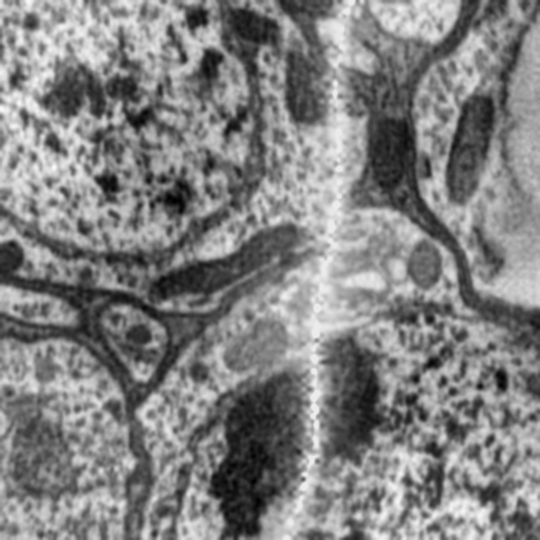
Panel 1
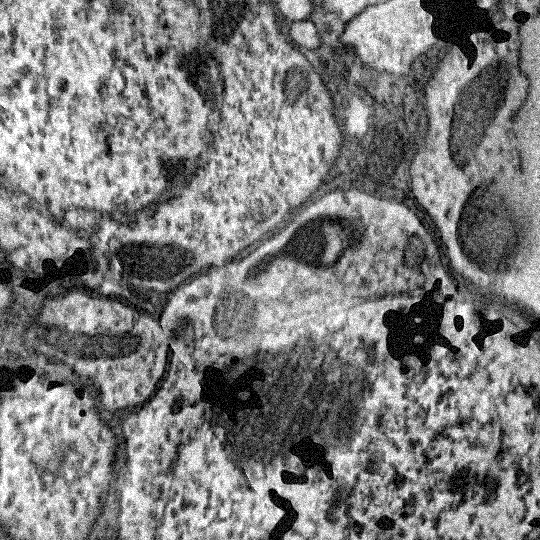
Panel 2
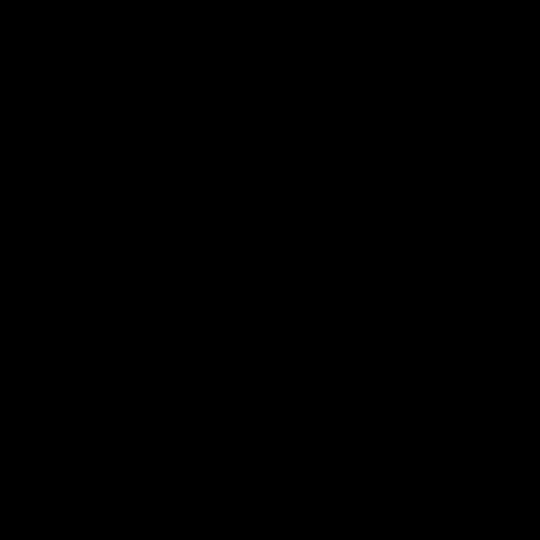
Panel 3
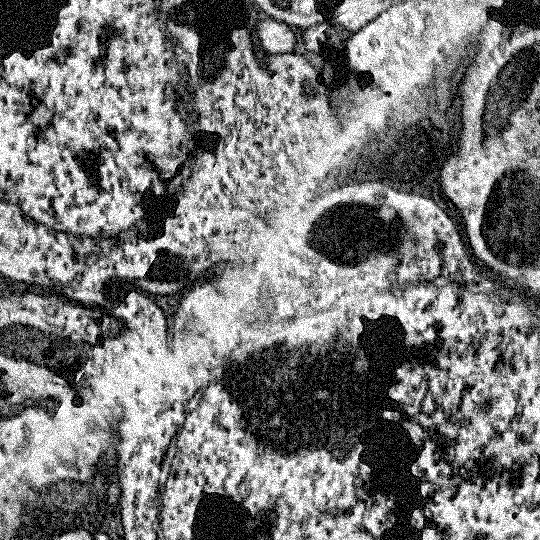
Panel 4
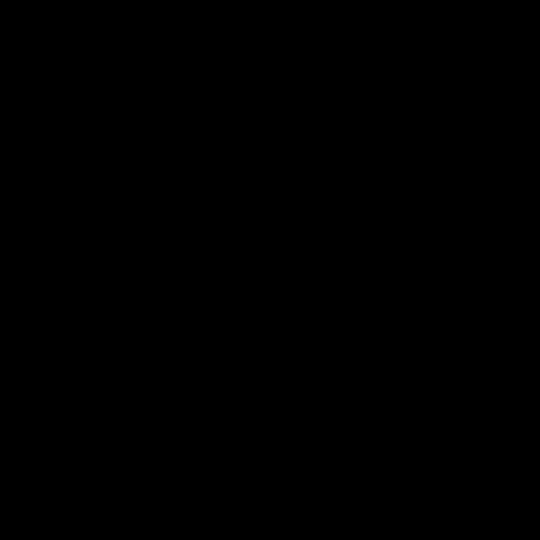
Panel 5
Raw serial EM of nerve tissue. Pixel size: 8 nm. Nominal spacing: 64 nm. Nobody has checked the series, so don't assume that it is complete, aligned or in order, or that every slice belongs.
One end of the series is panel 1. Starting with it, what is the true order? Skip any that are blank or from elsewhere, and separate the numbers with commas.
1, 2, 4

